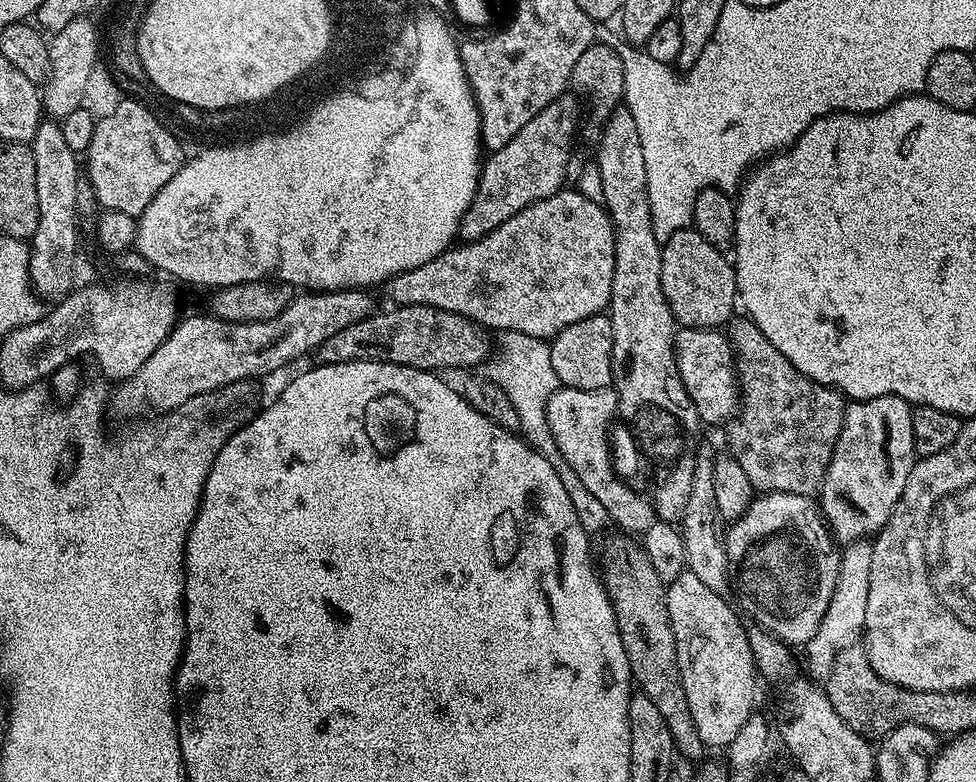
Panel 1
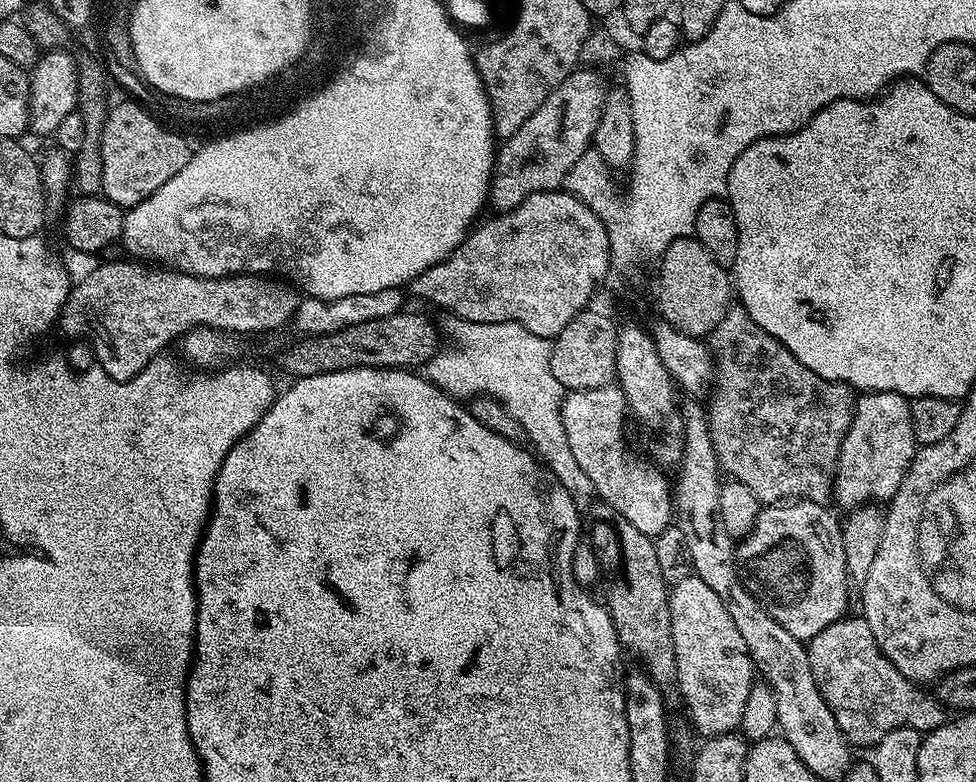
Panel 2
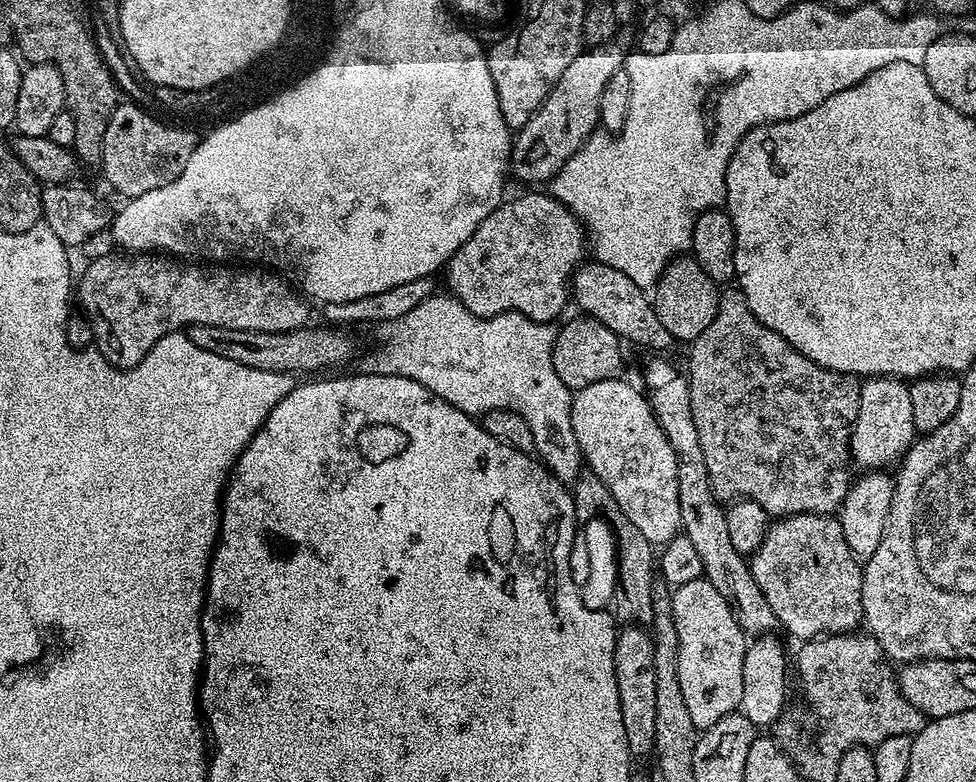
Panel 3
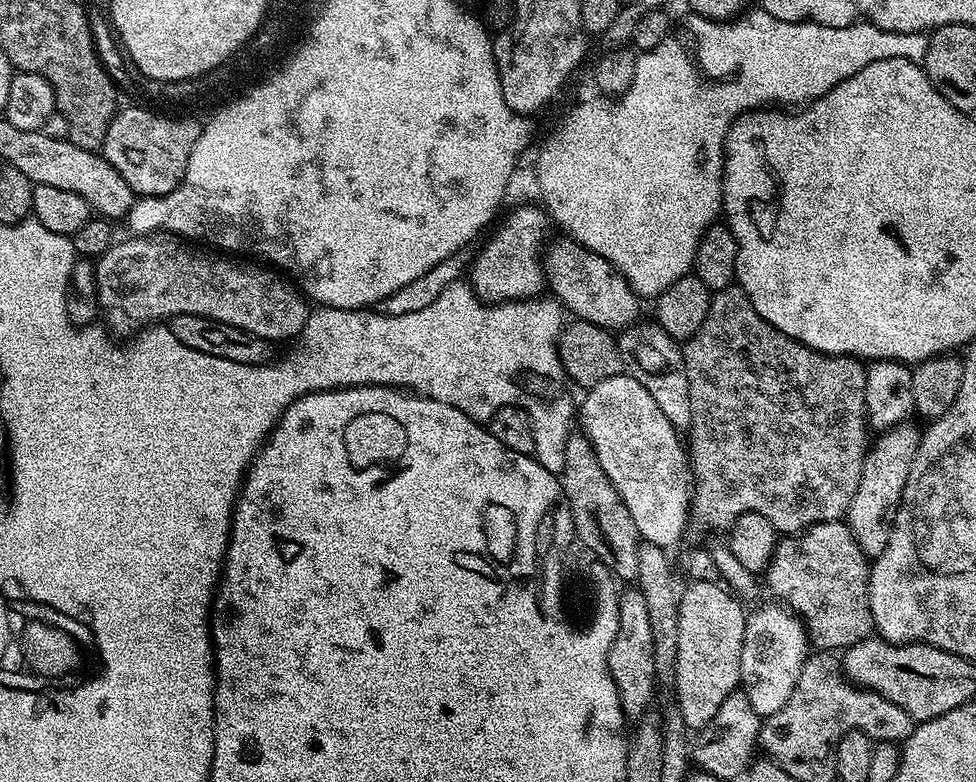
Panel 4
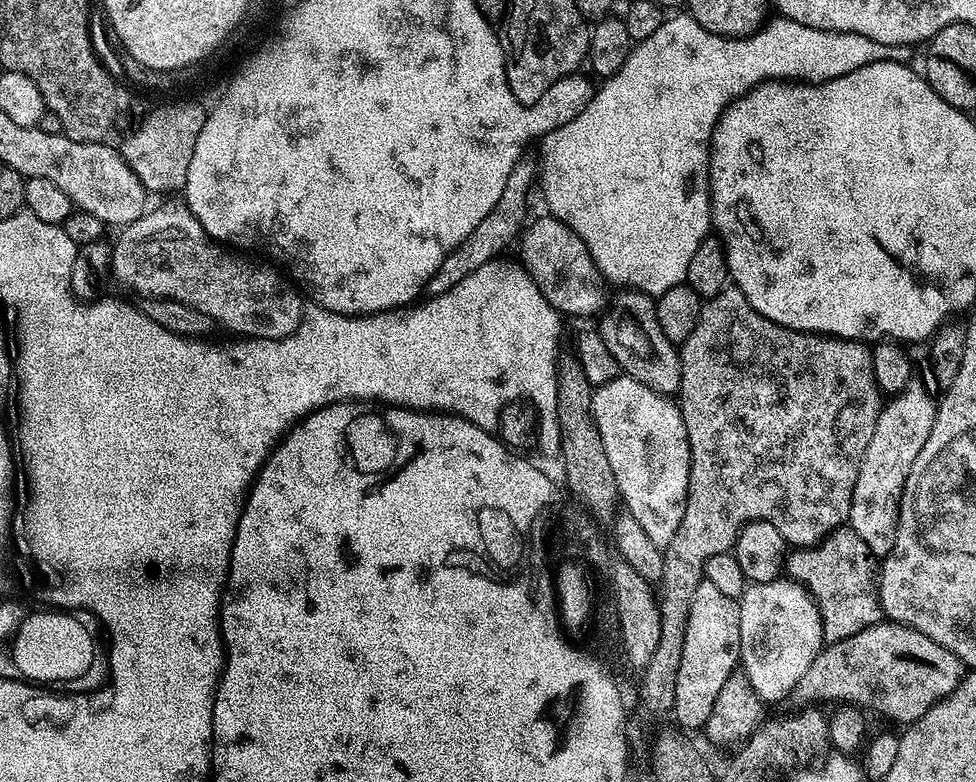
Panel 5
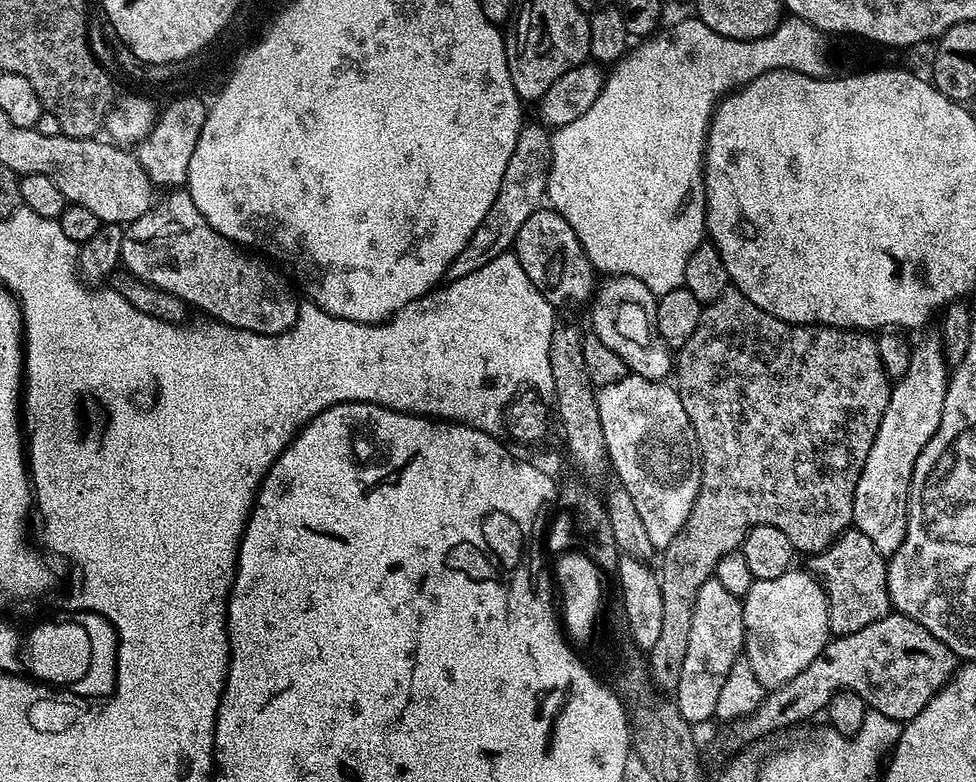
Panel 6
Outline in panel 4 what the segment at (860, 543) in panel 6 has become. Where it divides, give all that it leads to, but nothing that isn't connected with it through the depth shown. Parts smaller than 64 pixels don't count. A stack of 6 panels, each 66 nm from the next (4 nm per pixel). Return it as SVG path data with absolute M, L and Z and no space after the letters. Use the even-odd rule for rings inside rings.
M831 520L777 539L766 577L769 590L776 595L773 597L804 621L813 649L843 650L869 639L874 632L869 571L869 557L858 546L847 523Z

